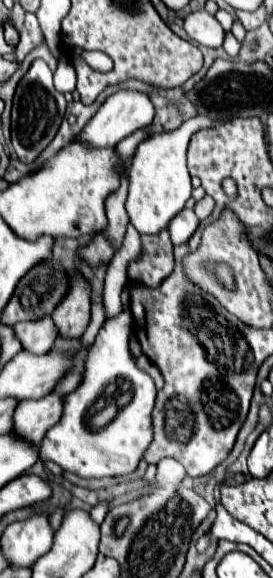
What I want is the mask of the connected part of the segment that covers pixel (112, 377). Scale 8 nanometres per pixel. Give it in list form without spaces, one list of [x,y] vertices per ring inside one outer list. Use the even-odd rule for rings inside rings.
[[[122,312],[116,318],[110,318],[102,324],[94,344],[88,348],[82,382],[80,386],[62,398],[62,418],[54,424],[40,446],[40,460],[42,462],[56,462],[62,470],[74,472],[80,478],[112,478],[124,476],[138,468],[138,462],[144,458],[146,448],[152,442],[152,408],[156,398],[156,386],[150,374],[138,368],[136,358],[130,354],[128,336],[132,332],[132,314]]]

